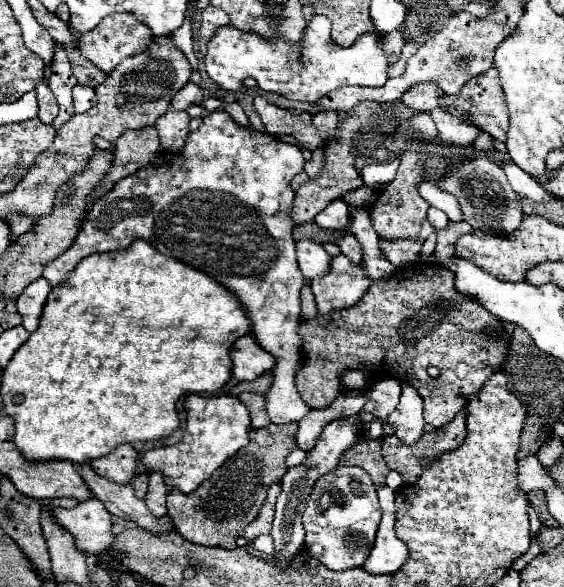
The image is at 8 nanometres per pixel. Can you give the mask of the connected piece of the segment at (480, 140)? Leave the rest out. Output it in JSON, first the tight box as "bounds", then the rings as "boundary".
{"bounds":[475,132,493,154],"boundary":[[[481,132],[481,136],[477,136],[477,140],[475,140],[475,152],[477,154],[493,152],[493,138],[487,132]]]}

